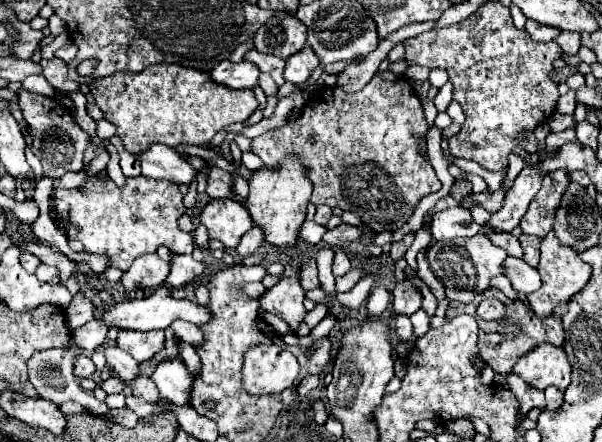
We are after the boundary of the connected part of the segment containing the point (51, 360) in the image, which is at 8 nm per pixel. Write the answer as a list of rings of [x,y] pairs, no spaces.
[[[70,338],[70,342],[62,348],[52,348],[52,350],[40,350],[36,354],[32,354],[34,358],[28,360],[28,380],[32,382],[32,386],[38,390],[38,394],[54,404],[62,404],[66,400],[74,400],[74,402],[80,402],[82,406],[98,412],[98,414],[104,414],[108,408],[104,402],[100,402],[96,396],[92,396],[90,392],[82,390],[76,376],[72,374],[74,370],[74,364],[76,360],[84,354],[84,350],[74,342],[74,338]]]

